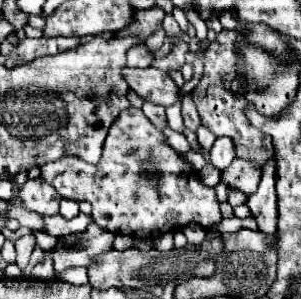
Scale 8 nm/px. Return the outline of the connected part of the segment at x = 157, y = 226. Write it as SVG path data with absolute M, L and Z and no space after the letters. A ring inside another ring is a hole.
M134 106L120 112L110 126L98 164L92 166L76 158L62 158L58 162L44 164L40 170L42 178L48 180L62 198L88 200L92 204L92 220L114 234L158 238L168 230L172 232L192 222L208 228L220 220L216 192L200 182L186 158L168 146L166 136L140 108ZM142 162L152 162L156 172L142 174Z

